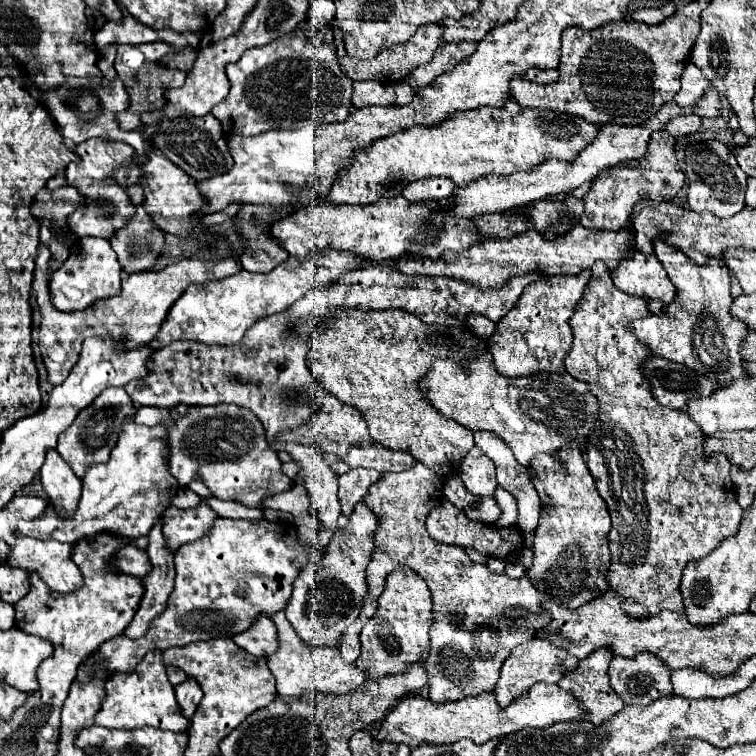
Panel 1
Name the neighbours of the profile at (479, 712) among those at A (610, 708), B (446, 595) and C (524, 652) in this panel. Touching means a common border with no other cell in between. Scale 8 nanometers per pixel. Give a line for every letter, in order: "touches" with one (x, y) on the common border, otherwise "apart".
A: touches (574, 698)
B: touches (460, 699)
C: touches (522, 695)

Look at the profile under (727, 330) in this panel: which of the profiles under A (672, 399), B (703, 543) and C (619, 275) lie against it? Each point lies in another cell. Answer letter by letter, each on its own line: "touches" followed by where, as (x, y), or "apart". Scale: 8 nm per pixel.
A: touches (688, 366)
B: touches (636, 335)
C: touches (668, 276)

